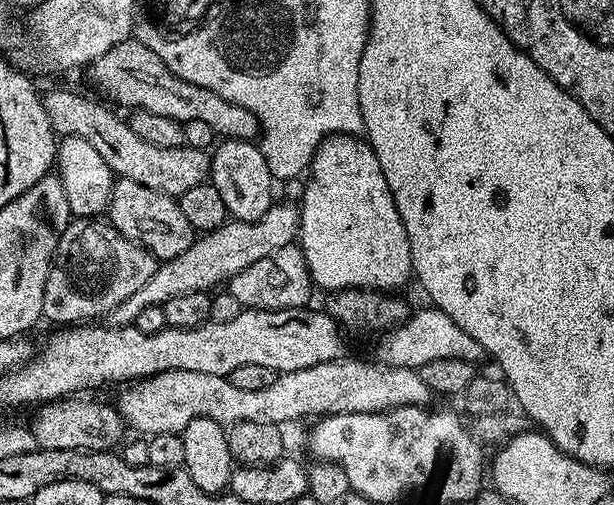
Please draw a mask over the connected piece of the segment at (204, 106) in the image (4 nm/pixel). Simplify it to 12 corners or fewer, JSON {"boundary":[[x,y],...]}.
{"boundary":[[123,39],[90,64],[101,96],[252,141],[250,109],[178,77]]}

